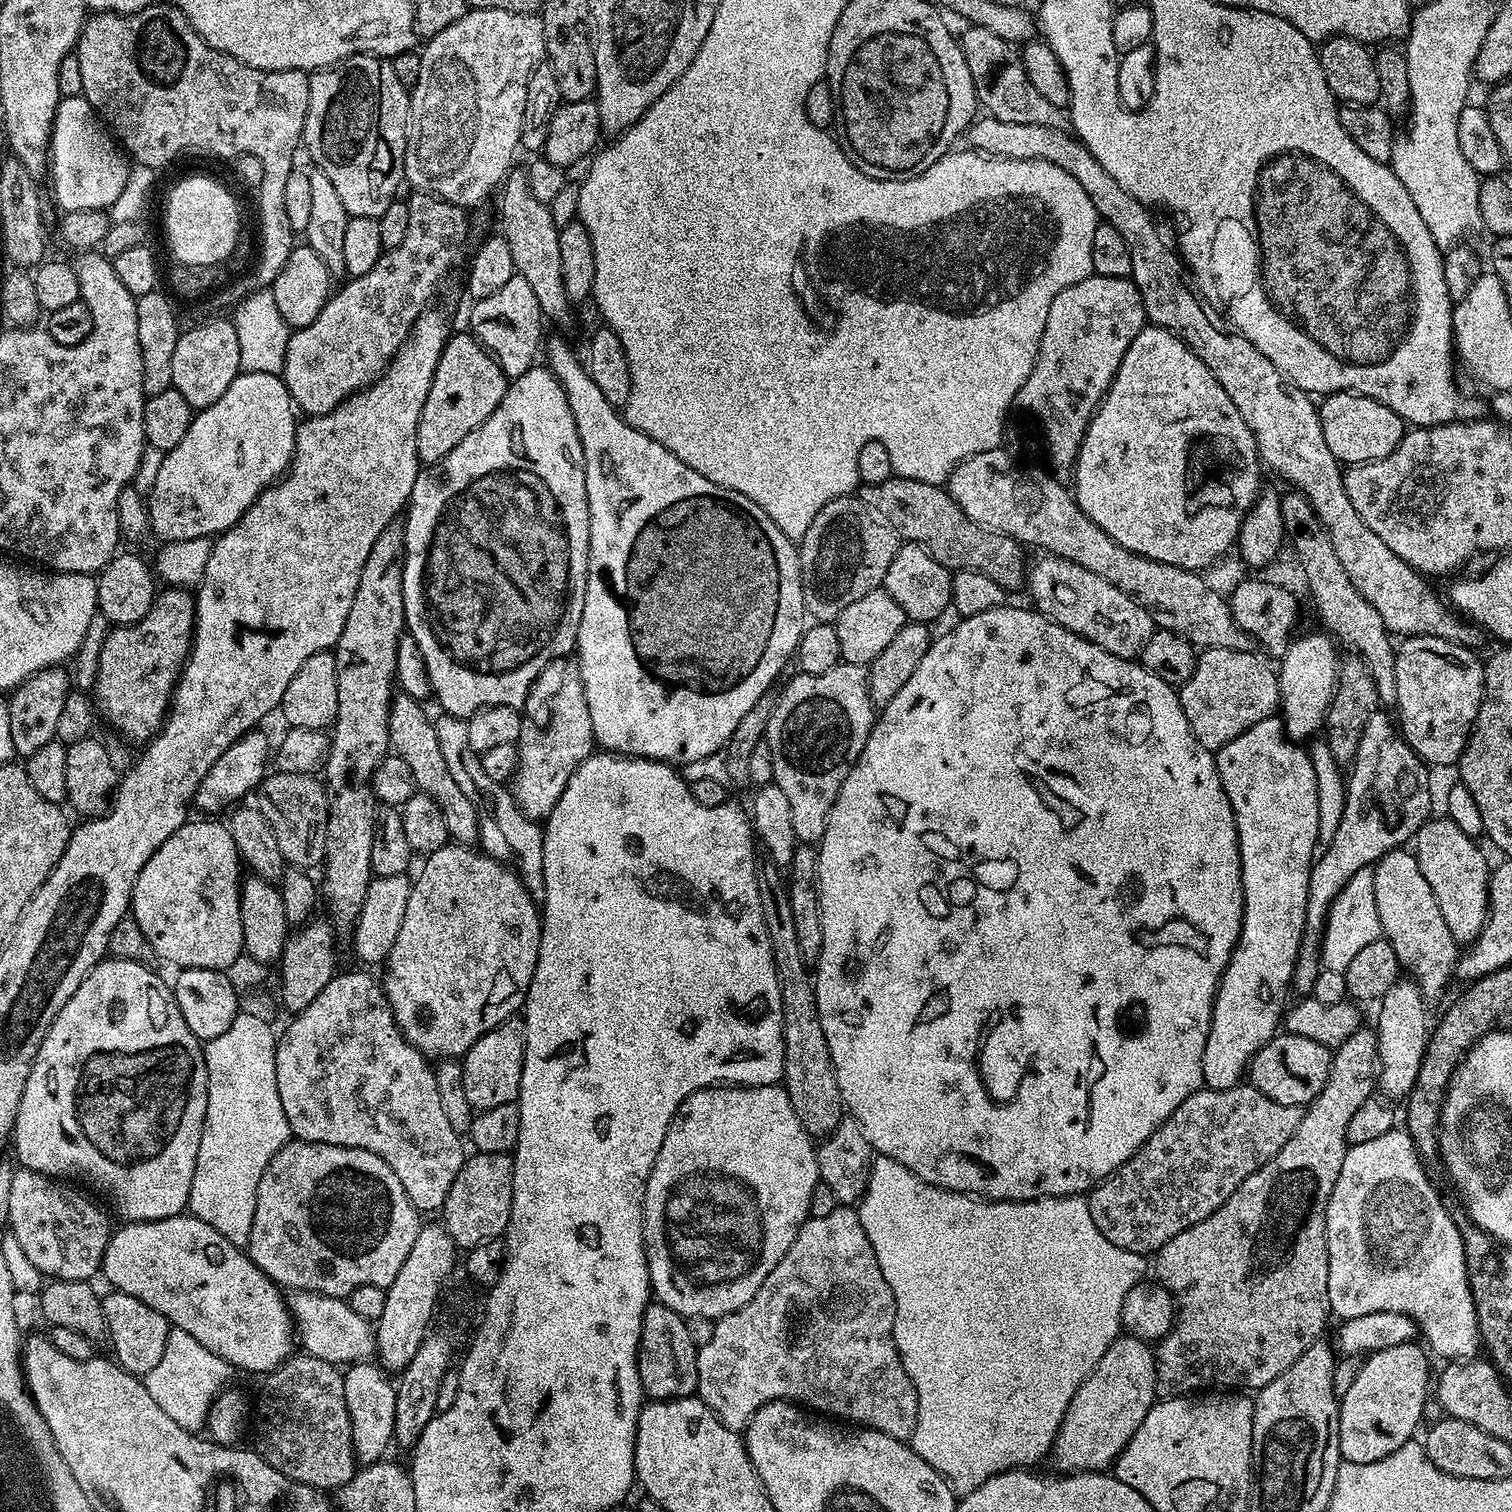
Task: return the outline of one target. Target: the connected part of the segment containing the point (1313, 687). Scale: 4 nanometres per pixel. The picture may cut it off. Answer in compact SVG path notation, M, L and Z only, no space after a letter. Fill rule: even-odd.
M1327 635L1324 636L1304 636L1300 641L1297 639L1283 653L1284 661L1278 664L1284 731L1297 742L1315 737L1319 733L1316 731L1325 727L1328 709L1332 707L1339 686L1342 657L1336 653L1337 645Z

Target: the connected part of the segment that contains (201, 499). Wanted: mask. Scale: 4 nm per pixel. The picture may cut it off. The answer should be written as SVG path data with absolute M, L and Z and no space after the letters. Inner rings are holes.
M241 371L239 376L234 378L234 382L230 382L230 386L226 386L226 394L222 394L222 398L218 398L218 402L214 402L208 408L199 409L193 415L190 422L190 430L186 434L186 438L182 438L182 442L178 442L178 446L174 446L174 450L164 453L162 464L158 469L158 476L154 481L154 486L146 496L148 505L148 522L153 533L156 532L161 537L161 541L170 540L189 540L190 538L202 538L207 536L215 538L220 533L233 528L242 516L246 514L246 510L260 497L261 492L265 488L269 488L271 484L275 484L287 473L288 465L292 463L292 455L296 452L296 429L298 427L297 413L294 411L292 396L288 392L287 386L284 385L283 379L277 374L258 374L257 372Z

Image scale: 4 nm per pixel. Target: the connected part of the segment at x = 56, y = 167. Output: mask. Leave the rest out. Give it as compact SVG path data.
M83 94L75 95L65 95L61 99L52 123L52 196L64 212L108 210L126 186L130 164L96 109L90 106Z

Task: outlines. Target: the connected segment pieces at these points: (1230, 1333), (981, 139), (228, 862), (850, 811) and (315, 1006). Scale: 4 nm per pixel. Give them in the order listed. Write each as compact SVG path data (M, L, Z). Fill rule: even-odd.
M1361 1026L1354 1034L1350 1034L1350 1038L1346 1038L1346 1042L1342 1042L1340 1047L1333 1051L1332 1069L1328 1075L1326 1086L1322 1086L1320 1093L1312 1099L1298 1130L1294 1130L1290 1142L1286 1142L1286 1146L1282 1146L1282 1150L1278 1150L1278 1154L1274 1154L1274 1158L1270 1158L1270 1162L1266 1162L1266 1166L1254 1170L1254 1174L1250 1174L1250 1178L1246 1178L1246 1182L1242 1182L1242 1186L1238 1186L1238 1190L1234 1190L1234 1194L1230 1194L1230 1198L1226 1198L1224 1205L1218 1210L1214 1210L1214 1214L1210 1214L1210 1218L1202 1218L1202 1222L1190 1226L1190 1230L1182 1230L1182 1234L1174 1234L1174 1238L1170 1238L1170 1242L1166 1242L1166 1246L1162 1246L1160 1251L1155 1253L1155 1279L1168 1289L1171 1296L1176 1298L1176 1320L1164 1339L1159 1341L1154 1348L1157 1397L1187 1396L1197 1390L1212 1390L1217 1386L1224 1390L1259 1390L1265 1388L1270 1382L1274 1382L1274 1378L1278 1378L1278 1374L1282 1374L1287 1368L1294 1366L1294 1362L1298 1362L1300 1355L1311 1344L1317 1343L1323 1337L1320 1335L1323 1334L1328 1320L1330 1321L1330 1309L1328 1307L1330 1266L1328 1265L1326 1206L1330 1202L1330 1194L1334 1194L1334 1182L1338 1182L1338 1174L1342 1170L1344 1155L1348 1153L1350 1147L1348 1143L1350 1120L1357 1113L1358 1106L1362 1106L1362 1102L1366 1102L1366 1098L1370 1098L1377 1091L1379 1062L1380 1055L1378 1054L1378 1041L1375 1031L1371 1027Z
M985 115L984 120L980 119L973 119L966 129L969 149L989 158L1045 160L1051 164L1057 164L1062 170L1066 170L1066 174L1070 174L1076 179L1078 186L1082 186L1082 190L1086 190L1090 202L1094 202L1097 217L1103 223L1114 226L1114 230L1118 230L1118 234L1122 234L1122 242L1126 242L1126 250L1130 250L1130 266L1132 267L1130 278L1142 294L1145 317L1155 327L1168 328L1171 332L1177 333L1180 339L1192 349L1192 352L1198 354L1198 358L1202 358L1202 362L1206 362L1206 366L1214 374L1214 378L1218 378L1222 390L1226 390L1226 394L1230 394L1230 402L1234 402L1234 406L1238 406L1238 414L1242 414L1246 426L1250 426L1256 439L1256 448L1260 451L1261 461L1267 467L1269 464L1278 475L1285 476L1296 487L1293 489L1299 495L1307 497L1312 503L1316 516L1319 517L1324 529L1328 531L1328 537L1334 546L1334 552L1338 554L1338 560L1342 562L1342 568L1346 570L1346 574L1350 574L1350 582L1354 582L1354 586L1362 594L1362 598L1366 598L1366 602L1370 602L1370 606L1374 606L1374 610L1378 610L1378 614L1382 614L1382 620L1389 632L1400 638L1437 636L1438 638L1455 640L1457 644L1462 644L1466 648L1479 649L1479 644L1486 640L1485 633L1477 625L1462 618L1461 613L1457 612L1455 607L1450 606L1445 597L1444 601L1428 585L1431 583L1421 573L1410 567L1402 558L1398 558L1398 554L1394 554L1394 550L1390 550L1390 546L1386 546L1386 542L1382 542L1382 538L1378 538L1375 528L1371 528L1362 518L1362 514L1358 514L1354 502L1350 502L1350 494L1344 485L1342 465L1334 458L1334 454L1330 454L1330 446L1326 446L1326 438L1322 434L1320 413L1317 405L1315 403L1312 405L1313 397L1309 393L1303 392L1297 384L1290 383L1272 365L1270 358L1262 355L1244 335L1228 323L1215 304L1210 303L1195 287L1192 289L1184 285L1186 265L1175 251L1172 253L1168 249L1167 242L1160 237L1155 222L1148 217L1149 209L1139 200L1135 200L1129 192L1122 190L1122 186L1118 186L1118 182L1114 182L1114 178L1110 178L1110 174L1106 174L1106 170L1102 170L1102 166L1098 166L1096 159L1071 131L1065 130L1063 127L1022 126L1022 122L998 122L990 115Z
M200 818L204 820L189 819L178 830L174 830L174 834L170 834L170 838L166 838L166 842L162 842L162 846L158 846L158 850L146 862L146 866L142 866L142 870L136 879L136 885L132 891L132 903L130 905L130 915L136 919L138 926L142 926L142 930L150 938L150 946L154 946L157 957L161 961L169 960L170 963L176 964L177 969L181 968L209 968L210 970L228 970L231 964L235 962L244 952L244 939L242 938L242 914L240 913L240 897L242 895L242 875L240 876L240 868L242 869L242 855L236 845L234 838L227 823L218 821L216 818Z
M1005 606L1005 607L1002 607L1002 608L991 608L991 609L990 609L990 610L986 610L986 611L985 611L985 612L983 612L983 613L982 613L982 614L974 614L974 615L973 615L973 616L966 616L966 617L963 617L963 618L960 618L960 619L957 619L957 620L956 620L956 621L955 621L955 622L956 622L956 623L957 623L957 624L956 624L956 625L954 625L954 626L953 626L953 628L952 628L952 629L950 629L950 630L949 630L949 632L948 632L948 633L946 633L946 634L945 634L945 636L939 636L939 635L937 635L937 636L936 636L936 637L935 637L935 639L933 639L933 641L932 641L932 644L931 644L931 645L930 645L930 647L929 647L929 648L928 648L928 649L927 649L927 650L926 650L926 654L925 654L925 655L924 655L924 657L923 657L923 658L922 658L922 662L918 662L918 670L917 670L917 671L916 671L916 675L915 675L915 676L912 676L912 677L911 677L911 678L910 678L910 679L908 679L908 680L907 680L907 681L906 681L906 686L902 686L902 690L898 690L898 694L894 694L894 698L893 698L893 700L892 700L892 701L891 701L891 702L890 702L890 703L888 703L888 704L887 704L887 705L886 705L886 707L885 707L885 708L883 708L883 710L882 710L882 711L881 711L881 712L880 712L880 713L879 713L879 715L877 715L877 716L876 716L876 717L875 717L875 720L874 720L874 723L873 723L873 725L872 725L872 733L870 733L870 735L868 735L868 741L867 741L867 742L866 742L866 746L865 746L865 747L864 747L864 752L863 752L863 754L861 754L861 756L860 756L860 757L859 757L859 758L858 758L858 762L857 762L857 763L856 763L856 765L855 765L855 766L853 766L853 767L852 767L852 769L851 769L851 770L850 770L850 774L849 774L849 775L848 775L848 777L847 777L847 778L846 778L846 782L842 782L842 786L841 786L841 787L840 787L840 789L839 789L839 790L838 790L838 798L837 798L837 799L836 799L836 801L835 801L835 802L834 802L834 806L833 806L833 807L832 807L832 809L831 809L831 810L830 810L830 818L829 818L829 819L828 819L828 825L827 825L827 826L826 826L826 834L825 834L825 835L824 835L824 837L822 837L822 839L821 839L821 840L820 840L820 842L819 842L819 845L818 845L818 851L819 851L819 854L820 854L820 882L819 882L819 885L820 885L820 917L821 917L821 918L822 918L822 950L821 950L821 951L820 951L820 959L819 959L819 961L818 961L818 967L820 967L820 972L819 972L819 968L818 968L818 971L817 971L817 972L816 972L816 973L815 973L815 976L814 976L814 983L815 983L815 986L816 986L816 1005L817 1005L817 1006L818 1006L818 1018L819 1018L819 1019L820 1019L820 1021L821 1021L821 1022L822 1022L822 1030L823 1030L823 1031L824 1031L824 1033L825 1033L825 1034L826 1034L826 1046L830 1046L830 1058L831 1058L831 1059L832 1059L832 1065L833 1065L833 1066L834 1066L834 1074L835 1074L835 1075L836 1075L836 1077L837 1077L837 1078L838 1078L838 1090L839 1090L839 1091L840 1091L840 1099L841 1099L841 1100L843 1100L843 1102L844 1102L844 1106L845 1106L845 1109L846 1109L846 1112L847 1112L847 1115L848 1115L848 1116L849 1116L849 1117L851 1117L851 1119L853 1119L853 1120L857 1120L857 1122L858 1122L858 1123L860 1123L860 1128L861 1128L861 1129L862 1129L862 1131L864 1131L864 1133L865 1133L865 1134L866 1134L866 1138L867 1138L867 1139L868 1139L868 1141L869 1141L869 1142L870 1142L870 1146L871 1146L871 1147L872 1147L872 1150L873 1150L873 1153L876 1153L876 1154L879 1154L879 1155L882 1155L882 1156L888 1156L888 1157L890 1157L890 1158L891 1158L891 1160L896 1160L896 1161L897 1161L897 1162L898 1162L898 1163L900 1163L900 1164L901 1164L901 1165L902 1165L902 1166L906 1166L906 1170L910 1170L910 1171L911 1171L911 1172L913 1172L913 1173L914 1173L914 1174L918 1174L918 1178L922 1178L922 1179L923 1179L923 1180L925 1180L925 1181L926 1181L926 1182L930 1182L930 1183L931 1183L931 1184L933 1184L933 1185L934 1185L934 1186L938 1186L938 1187L939 1187L939 1188L945 1188L945 1189L946 1189L946 1190L950 1190L950 1191L951 1191L951 1192L963 1192L963 1193L965 1193L965 1194L971 1194L971 1195L973 1195L973 1196L975 1196L975 1197L977 1197L977 1198L983 1198L983 1199L985 1199L985 1200L995 1200L995 1199L997 1199L997 1198L1003 1198L1003 1199L1006 1199L1006 1200L1034 1200L1034 1199L1036 1199L1036 1197L1037 1197L1037 1196L1078 1196L1078 1195L1081 1195L1081 1194L1087 1194L1087 1193L1089 1193L1089 1192L1091 1192L1091 1191L1092 1191L1092 1189L1093 1189L1093 1188L1095 1188L1095 1187L1096 1187L1096 1185L1097 1185L1097 1184L1099 1184L1099 1183L1100 1183L1100 1181L1102 1181L1102 1180L1105 1180L1105 1179L1106 1179L1106 1178L1107 1178L1107 1177L1108 1177L1108 1175L1110 1175L1110 1174L1111 1174L1111 1172L1113 1172L1113 1171L1114 1171L1114 1170L1118 1170L1118 1169L1119 1169L1119 1168L1121 1168L1121 1166L1122 1166L1122 1165L1124 1165L1124 1164L1125 1164L1125 1163L1126 1163L1126 1161L1128 1161L1128 1160L1129 1160L1129 1159L1130 1159L1130 1158L1131 1158L1131 1157L1132 1157L1132 1156L1133 1156L1133 1155L1134 1155L1134 1154L1135 1154L1135 1153L1136 1153L1136 1151L1137 1151L1137 1150L1139 1150L1139 1149L1140 1149L1140 1147L1142 1147L1142 1146L1143 1146L1143 1144L1144 1144L1144 1143L1145 1143L1145 1142L1146 1142L1146 1138L1150 1138L1150 1134L1154 1134L1154 1130L1158 1130L1158 1126L1162 1126L1162 1122L1166 1122L1166 1118L1170 1118L1170 1114L1174 1114L1174 1110L1178 1110L1178 1106L1182 1106L1182 1102L1186 1102L1186 1098L1190 1098L1190 1094L1194 1094L1194 1093L1195 1093L1195 1092L1196 1092L1196 1091L1197 1091L1197 1089L1199 1089L1199 1088L1200 1088L1200 1087L1203 1087L1203 1086L1204 1086L1204 1085L1205 1085L1205 1083L1204 1083L1204 1075L1203 1075L1203 1074L1202 1074L1202 1054L1203 1054L1203 1053L1204 1053L1204 1051L1205 1051L1205 1050L1206 1050L1206 1038L1207 1038L1207 1037L1208 1037L1208 1035L1209 1035L1209 1034L1210 1034L1210 1030L1211 1030L1211 1029L1212 1029L1212 1011L1213 1011L1213 1010L1214 1010L1214 1002L1215 1002L1215 1001L1216 1001L1216 988L1217 988L1217 987L1218 987L1218 986L1219 986L1219 984L1220 984L1220 980L1221 980L1221 979L1222 979L1222 978L1223 978L1223 977L1224 977L1224 971L1225 971L1225 970L1226 970L1226 966L1227 966L1227 965L1228 965L1228 964L1229 964L1229 963L1230 963L1230 961L1231 961L1231 960L1232 960L1232 951L1234 951L1234 950L1235 950L1235 948L1236 948L1236 943L1238 943L1238 941L1240 941L1240 931L1241 931L1241 930L1242 930L1242 922L1243 922L1243 921L1244 921L1244 886L1243 886L1243 884L1242 884L1242 866L1241 866L1241 865L1240 865L1240 842L1239 842L1239 840L1238 840L1238 830L1237 830L1237 829L1236 829L1236 819L1235 819L1235 818L1234 818L1234 810L1233 810L1233 809L1232 809L1232 807L1231 807L1231 806L1230 806L1230 802L1229 802L1229 801L1228 801L1228 799L1227 799L1227 798L1226 798L1226 790L1225 790L1225 789L1224 789L1224 787L1223 787L1223 786L1222 786L1222 782L1221 782L1221 781L1220 781L1220 775L1219 775L1219 774L1218 774L1218 770L1217 770L1217 769L1216 769L1216 757L1215 757L1215 755L1213 755L1213 753L1212 753L1212 752L1211 752L1211 751L1209 751L1209 749L1207 749L1207 748L1204 748L1204 747L1203 747L1203 746L1202 746L1202 742L1198 742L1198 738L1197 738L1197 737L1196 737L1196 736L1195 736L1195 735L1194 735L1194 733L1193 733L1193 732L1192 732L1192 731L1191 731L1191 730L1190 730L1190 722L1189 722L1189 721L1188 721L1188 719L1187 719L1187 718L1186 718L1186 714L1185 714L1185 713L1184 713L1184 711L1183 711L1183 710L1182 710L1182 706L1181 706L1181 705L1180 705L1180 698L1179 698L1179 695L1178 695L1178 692L1177 692L1177 689L1176 689L1176 688L1175 688L1175 687L1173 687L1173 685L1170 685L1170 684L1167 684L1167 683L1166 683L1166 682L1162 682L1162 678L1158 678L1158 677L1157 677L1157 676L1155 676L1155 675L1154 675L1154 674L1150 674L1150 670L1146 670L1146 669L1145 669L1145 668L1144 668L1144 666L1143 666L1143 664L1141 664L1141 663L1139 663L1139 662L1137 662L1137 661L1136 661L1136 660L1135 660L1135 659L1130 659L1130 660L1123 660L1123 659L1122 659L1122 657L1120 657L1120 656L1115 656L1115 655L1114 655L1114 654L1110 654L1110 653L1109 653L1109 652L1107 652L1107 651L1106 651L1106 650L1102 650L1102 646L1098 646L1098 645L1097 645L1097 644L1092 644L1092 643L1091 643L1091 642L1090 642L1090 641L1089 641L1089 640L1087 640L1087 639L1086 639L1086 638L1082 638L1082 637L1081 637L1081 636L1079 636L1079 635L1078 635L1078 634L1074 634L1074 633L1073 633L1073 632L1071 632L1071 631L1070 631L1070 630L1066 630L1066 629L1065 629L1065 628L1064 628L1064 627L1062 627L1062 625L1061 625L1061 624L1057 624L1057 623L1056 623L1056 621L1054 621L1054 620L1049 620L1049 619L1048 619L1048 617L1047 617L1047 616L1044 616L1044 615L1042 615L1042 613L1040 613L1040 612L1037 612L1037 611L1035 611L1035 610L1033 610L1033 609L1032 609L1032 608L1031 608L1031 607L1028 607L1028 608L1029 608L1029 609L1028 609L1028 608L1012 608L1012 607L1013 607L1013 606Z
M360 970L364 972L344 972L333 976L330 982L326 982L326 990L322 990L322 994L318 994L318 998L314 998L314 1002L310 1002L310 1006L306 1006L306 1010L295 1013L291 1017L292 1020L288 1024L288 1029L283 1033L279 1033L276 1042L276 1077L278 1078L278 1098L282 1098L282 1110L286 1114L286 1122L288 1123L288 1131L297 1140L306 1140L315 1144L333 1144L334 1146L342 1146L343 1148L361 1148L370 1154L374 1154L378 1158L382 1158L382 1162L386 1162L386 1166L390 1166L390 1170L394 1170L394 1174L398 1174L398 1182L402 1182L402 1190L406 1190L406 1194L410 1198L412 1205L416 1207L417 1212L427 1214L427 1212L439 1213L446 1202L446 1194L450 1194L450 1186L454 1186L454 1178L458 1178L458 1170L462 1170L466 1159L466 1151L464 1152L465 1141L462 1139L461 1133L454 1130L454 1126L450 1126L449 1120L446 1119L446 1113L442 1110L442 1098L438 1098L438 1082L433 1065L430 1063L429 1057L422 1055L414 1046L410 1046L410 1042L406 1042L406 1038L400 1032L400 1027L396 1025L396 1019L392 1013L390 1002L384 993L383 983L379 979L376 980L371 976L371 971Z

